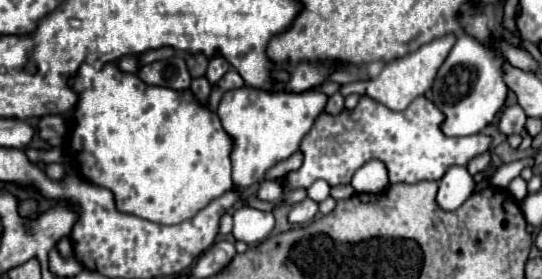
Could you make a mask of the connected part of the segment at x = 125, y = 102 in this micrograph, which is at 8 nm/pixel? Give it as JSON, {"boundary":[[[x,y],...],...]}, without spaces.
{"boundary":[[[84,63],[80,67],[78,75],[72,79],[72,89],[80,93],[80,101],[74,107],[74,115],[72,115],[74,131],[72,131],[70,139],[66,139],[68,141],[68,153],[76,159],[78,173],[84,177],[84,181],[100,185],[100,187],[106,187],[106,189],[110,189],[114,193],[116,205],[118,205],[120,211],[144,217],[144,219],[154,221],[154,223],[172,225],[172,223],[180,223],[180,221],[186,221],[190,217],[194,217],[212,199],[216,199],[216,197],[224,195],[228,189],[232,189],[232,185],[234,185],[232,177],[230,177],[230,173],[232,173],[232,163],[230,163],[232,139],[222,129],[218,115],[212,113],[208,107],[200,107],[200,103],[194,99],[194,95],[190,91],[178,93],[178,91],[170,91],[166,87],[150,87],[150,85],[142,83],[138,79],[138,75],[134,75],[134,73],[122,73],[114,65],[88,65],[88,63]]]}

